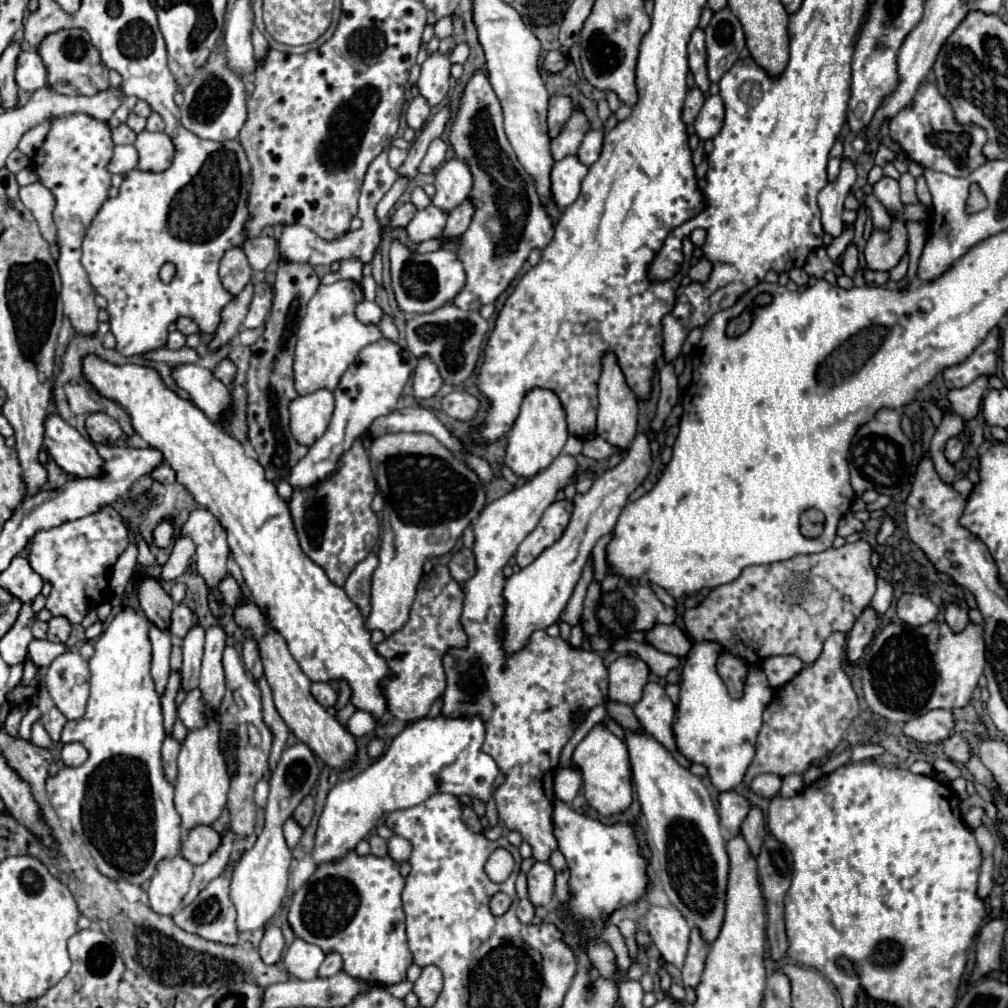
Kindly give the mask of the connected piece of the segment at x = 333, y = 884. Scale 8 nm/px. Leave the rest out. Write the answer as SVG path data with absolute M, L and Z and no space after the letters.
M349 851L337 861L321 863L311 879L293 895L289 907L289 927L299 939L321 947L323 953L339 953L345 965L343 971L351 977L383 985L401 983L405 981L407 969L413 963L411 951L407 947L405 913L401 905L403 885L405 879L399 873L399 863L391 857L375 857L371 853L361 857L355 851Z

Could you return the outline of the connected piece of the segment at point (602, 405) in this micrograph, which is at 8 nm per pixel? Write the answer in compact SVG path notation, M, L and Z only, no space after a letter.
M607 353L603 359L603 373L599 379L599 413L597 413L597 433L607 443L615 445L617 449L629 449L633 437L637 435L637 397L627 387L625 377L617 365L617 359Z

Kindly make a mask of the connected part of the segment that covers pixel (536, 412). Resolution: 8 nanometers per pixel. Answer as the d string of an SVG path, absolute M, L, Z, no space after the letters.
M533 389L527 393L521 405L521 413L507 435L507 455L505 465L519 477L533 477L547 469L557 455L561 455L563 445L569 437L565 411L553 391Z

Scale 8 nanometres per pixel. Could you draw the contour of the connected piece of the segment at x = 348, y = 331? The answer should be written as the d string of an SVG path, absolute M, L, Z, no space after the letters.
M337 281L333 285L321 285L313 299L307 305L307 313L297 331L297 349L295 349L295 389L299 395L307 395L317 389L333 391L347 371L347 367L355 361L357 353L369 345L379 341L383 335L379 327L367 327L357 321L353 315L355 303L363 301L361 285L355 281Z

